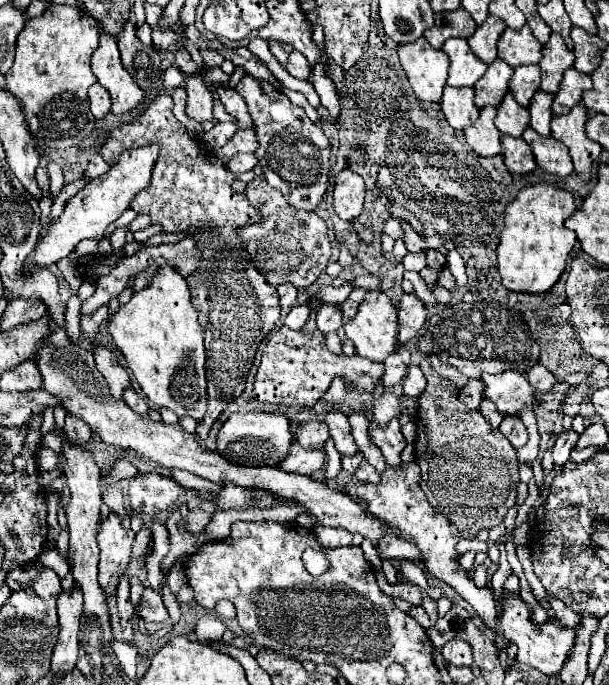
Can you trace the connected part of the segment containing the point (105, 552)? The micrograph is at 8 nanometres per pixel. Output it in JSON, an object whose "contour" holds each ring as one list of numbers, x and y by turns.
{"contour":[[111,513,107,521,99,525,97,543,101,549,99,559,99,585,109,597,119,583,119,575,125,573,131,561,131,543,135,539,133,531,125,531,121,527,121,519]]}

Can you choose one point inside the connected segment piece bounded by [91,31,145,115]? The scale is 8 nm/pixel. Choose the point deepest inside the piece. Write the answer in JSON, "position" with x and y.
{"position":[125,94]}

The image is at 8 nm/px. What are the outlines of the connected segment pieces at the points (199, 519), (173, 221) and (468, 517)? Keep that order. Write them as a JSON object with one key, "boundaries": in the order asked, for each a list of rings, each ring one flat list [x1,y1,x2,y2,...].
{"boundaries":[[[189,511,189,515,187,515,189,531,201,533,205,529,205,525,209,523,209,519,211,519,211,515,207,515,205,511]],[[159,95,149,103,145,113,139,119,133,119,131,123,121,125,111,133,111,137,105,141,105,145,99,149,99,153,113,165,117,157,125,149,135,149,141,145,151,145,159,143,159,159,153,167,153,177,151,185,131,201,131,209,137,213,149,213,153,223,161,223,165,233,175,233,175,231,187,231,201,247,203,251,203,261,199,269,187,277,189,289,191,289,191,301,195,309,199,311,199,323,205,329,205,349,207,349,207,413,203,421,197,423,195,437,197,441,205,441,209,435,209,429,213,421,219,417,219,413,241,395,247,373,251,369,251,363,255,359,257,345,265,339,265,335,273,329,275,321,279,319,279,299,277,291,273,285,265,281,265,277,251,265,251,261,245,257,247,253,243,251,241,239,235,235,235,229,245,225,245,223,259,223,261,213,253,209,243,193,235,193,231,189,231,183,235,179,235,173,231,173,219,159,215,159,211,153,205,151,205,145,191,139,183,127,173,115,173,99,169,95]],[[423,359,419,363,427,387,417,399,417,441,415,441,415,451,417,451,417,463,421,465,421,489,425,491,431,507,437,509,437,513,445,515,465,539,475,539,481,529,491,529,499,525,507,513,509,507,515,505,517,499,517,485,519,485,519,461,517,461,517,451,513,445,493,429,479,411,467,411,465,405,457,401,459,389,437,375,431,369,429,359]]]}

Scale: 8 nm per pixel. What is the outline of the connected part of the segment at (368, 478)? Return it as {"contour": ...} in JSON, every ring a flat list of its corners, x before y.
{"contour":[[363,461,363,463,359,465,359,469,355,471,355,477,357,477,361,483,373,483,373,485,377,485,377,483,381,481,381,475,379,475,367,461]]}

